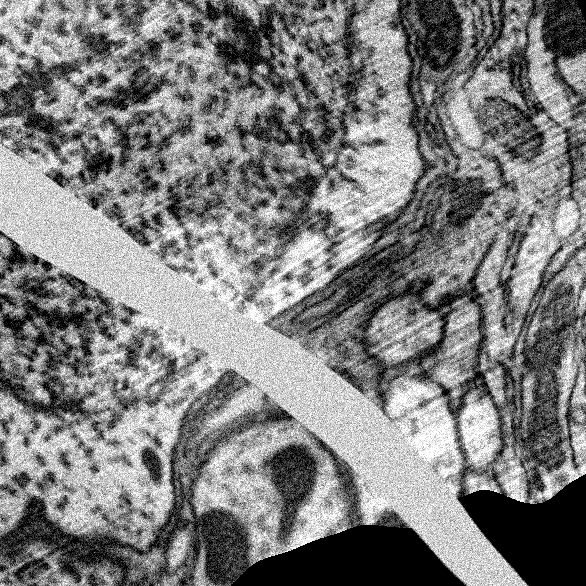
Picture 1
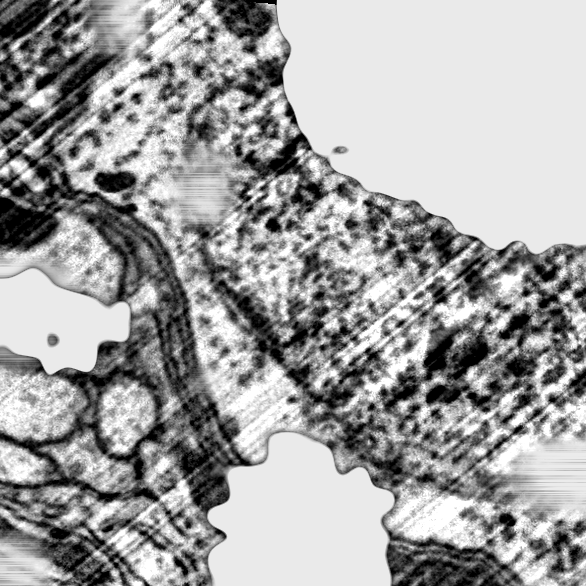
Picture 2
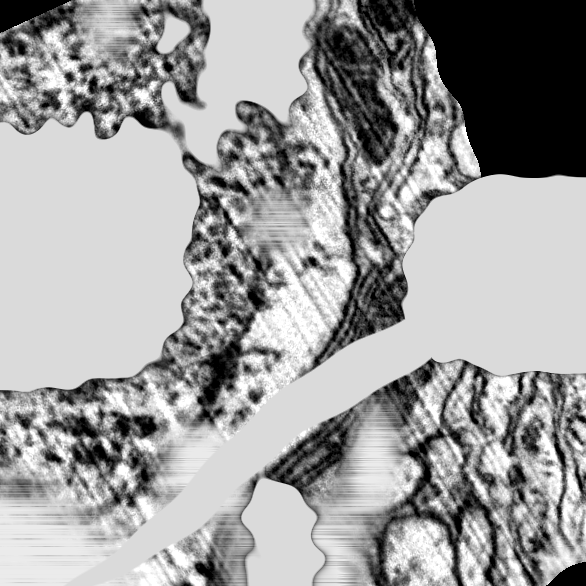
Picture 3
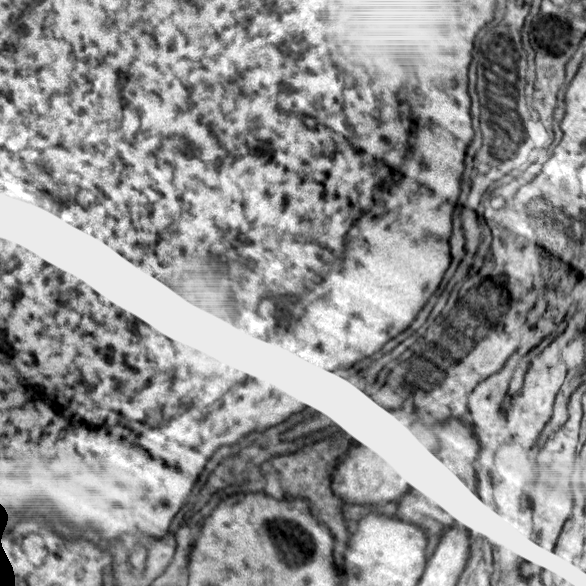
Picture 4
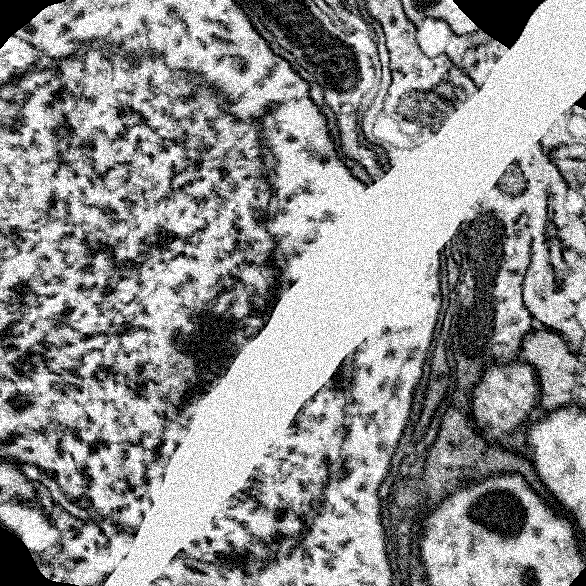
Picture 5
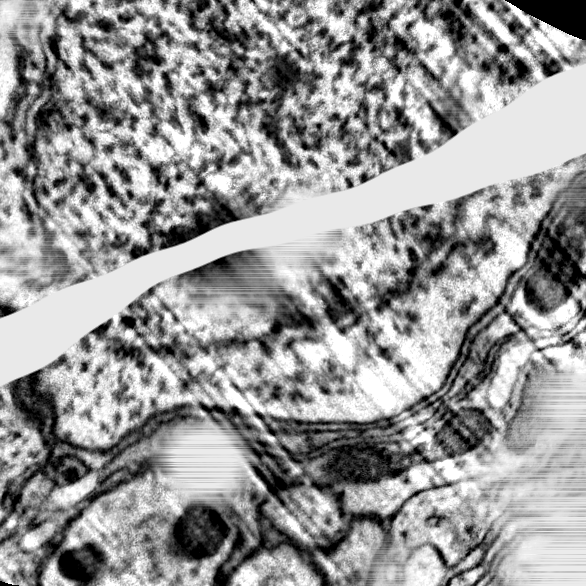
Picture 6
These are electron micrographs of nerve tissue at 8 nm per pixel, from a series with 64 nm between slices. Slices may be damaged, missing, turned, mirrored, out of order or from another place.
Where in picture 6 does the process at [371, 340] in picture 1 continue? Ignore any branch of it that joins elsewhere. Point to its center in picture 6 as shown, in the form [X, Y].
[310, 516]

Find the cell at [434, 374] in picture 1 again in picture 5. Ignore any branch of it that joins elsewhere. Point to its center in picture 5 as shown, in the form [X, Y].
[560, 371]

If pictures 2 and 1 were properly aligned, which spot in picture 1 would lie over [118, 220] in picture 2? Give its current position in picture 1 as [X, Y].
[188, 455]

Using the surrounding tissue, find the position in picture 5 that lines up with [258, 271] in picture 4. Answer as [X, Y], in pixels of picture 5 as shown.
[234, 321]

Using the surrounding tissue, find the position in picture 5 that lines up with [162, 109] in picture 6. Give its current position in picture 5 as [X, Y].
[75, 360]

